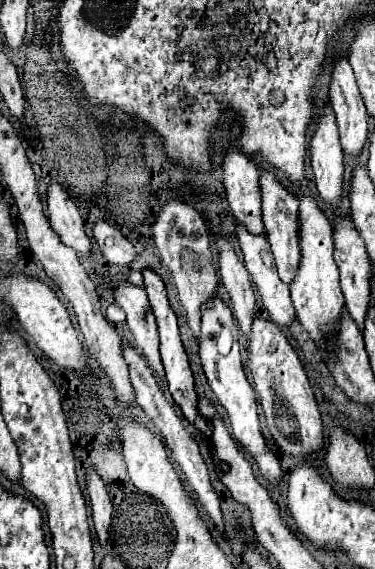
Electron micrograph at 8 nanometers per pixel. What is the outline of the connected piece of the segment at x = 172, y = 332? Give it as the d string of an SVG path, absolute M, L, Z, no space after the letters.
M143 269L143 283L145 283L145 291L149 297L149 307L157 319L157 327L159 327L159 351L161 351L161 361L165 367L165 377L167 377L167 385L169 385L169 393L173 395L173 401L181 407L185 419L189 423L193 423L205 437L207 437L207 423L203 423L203 419L199 419L199 415L195 415L195 385L193 385L193 373L189 369L189 361L187 361L187 353L181 345L179 339L179 329L177 329L177 317L167 301L167 293L165 293L165 285L161 281L161 277L153 271L153 269Z

